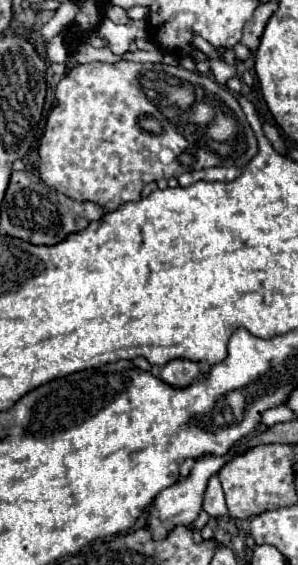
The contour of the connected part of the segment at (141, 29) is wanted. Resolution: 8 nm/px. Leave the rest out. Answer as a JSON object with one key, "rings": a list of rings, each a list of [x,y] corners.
{"rings":[[[103,17],[101,27],[97,27],[95,33],[109,45],[113,53],[123,55],[135,36],[148,37],[148,24],[146,20],[131,20],[127,25],[119,25],[119,23],[113,23],[109,17]]]}

